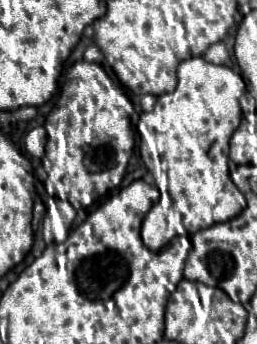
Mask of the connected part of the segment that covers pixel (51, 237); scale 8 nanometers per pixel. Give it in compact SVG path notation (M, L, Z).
M85 60L75 62L65 76L60 93L55 108L45 120L47 145L41 160L47 173L44 184L49 195L45 200L46 213L41 224L42 237L47 245L64 242L76 210L89 208L95 198L113 188L109 178L109 168L113 164L121 176L126 174L135 144L129 118L134 111L133 103L99 64Z

